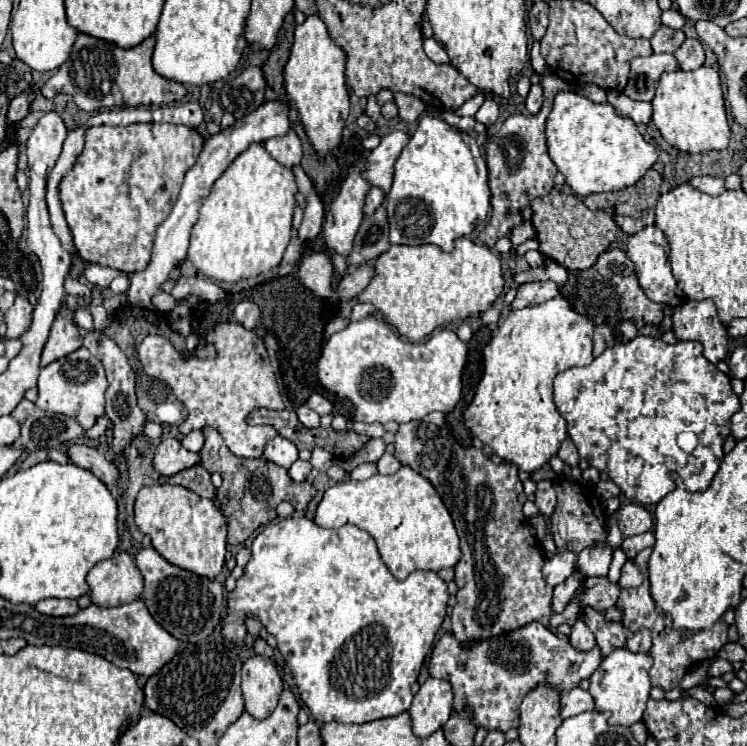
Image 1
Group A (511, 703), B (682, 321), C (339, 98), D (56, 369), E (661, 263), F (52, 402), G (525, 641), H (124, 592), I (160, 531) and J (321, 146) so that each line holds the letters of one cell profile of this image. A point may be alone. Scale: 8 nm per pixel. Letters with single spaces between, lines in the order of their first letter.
A G
B
C J
D F
E
H
I

